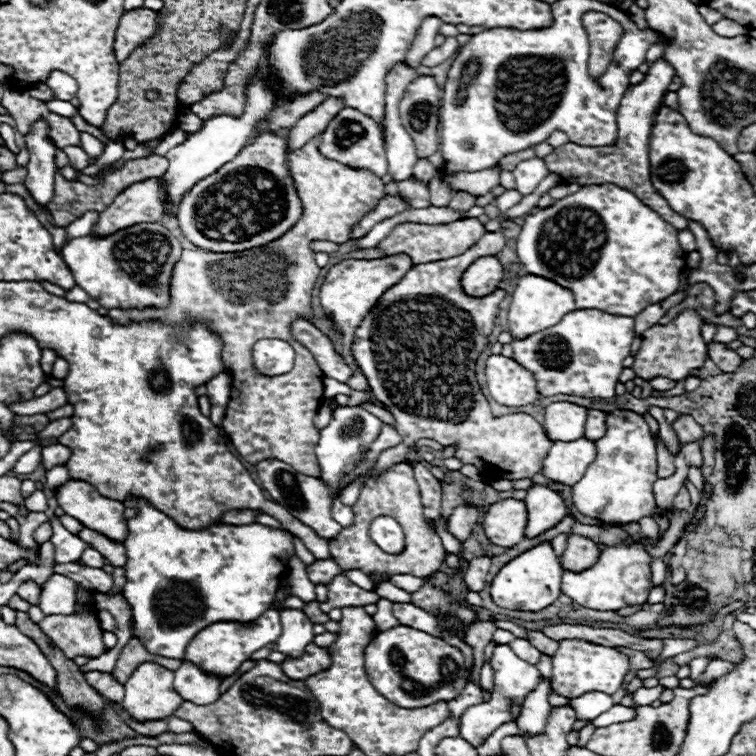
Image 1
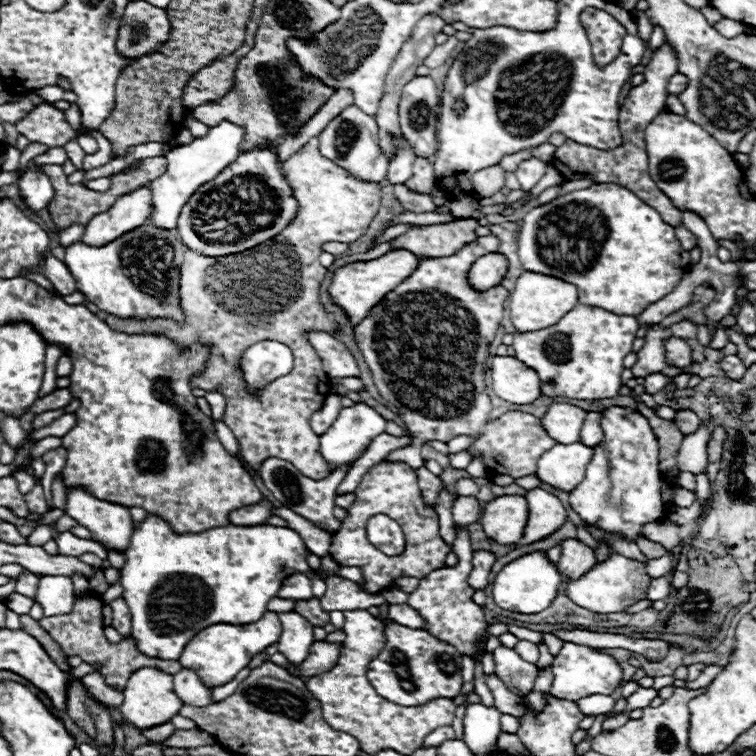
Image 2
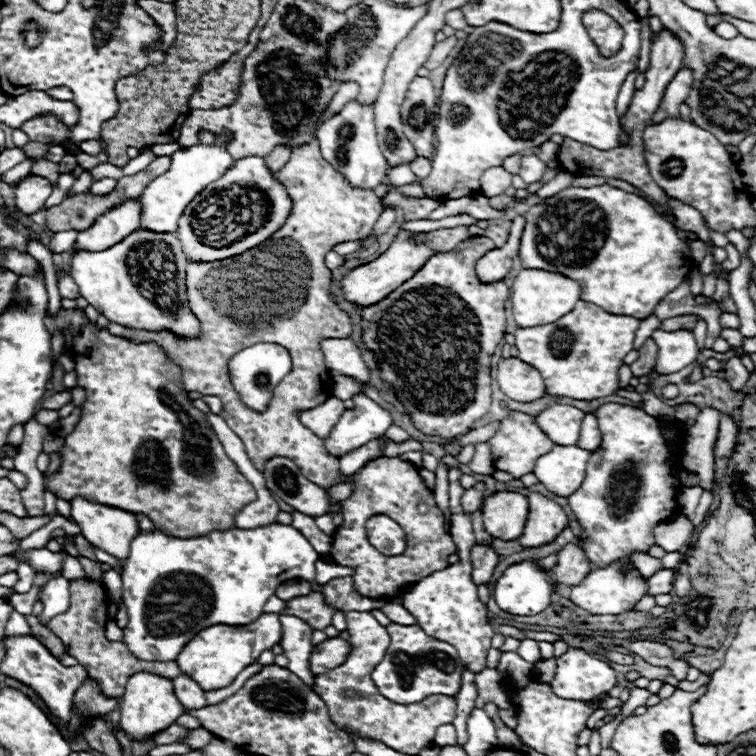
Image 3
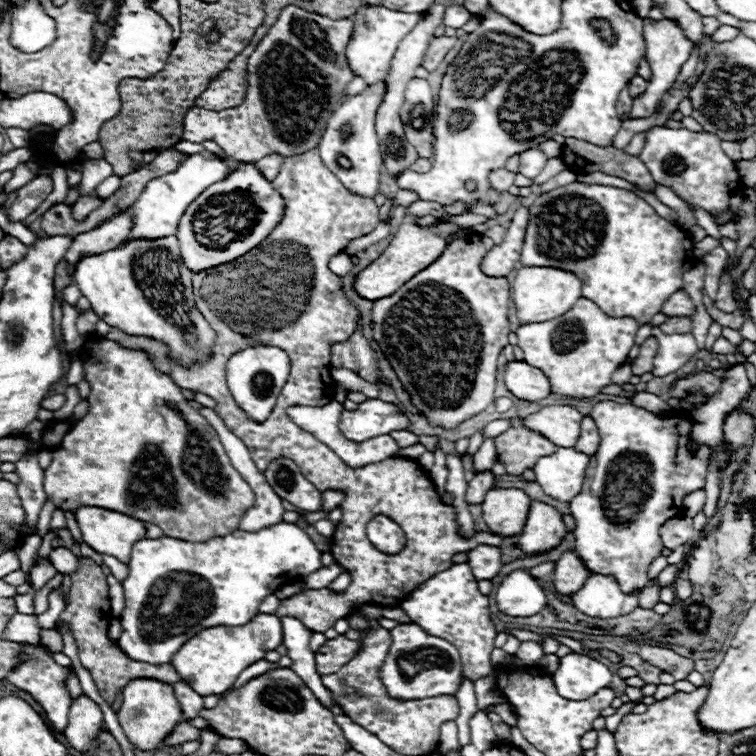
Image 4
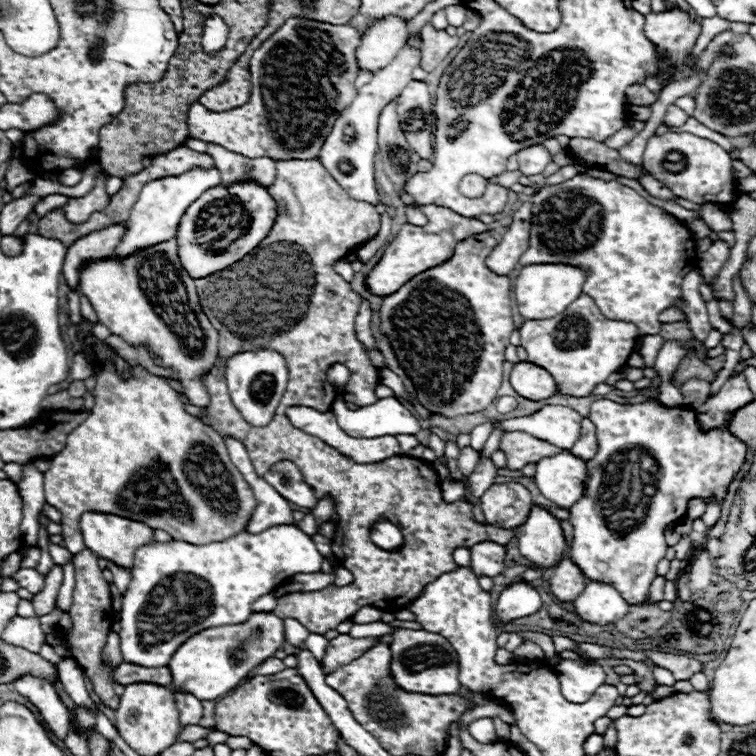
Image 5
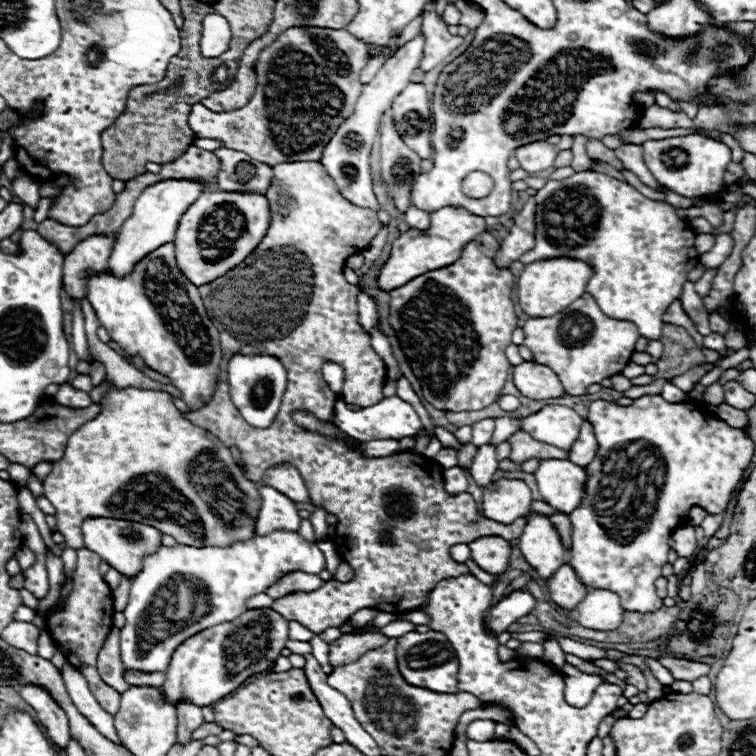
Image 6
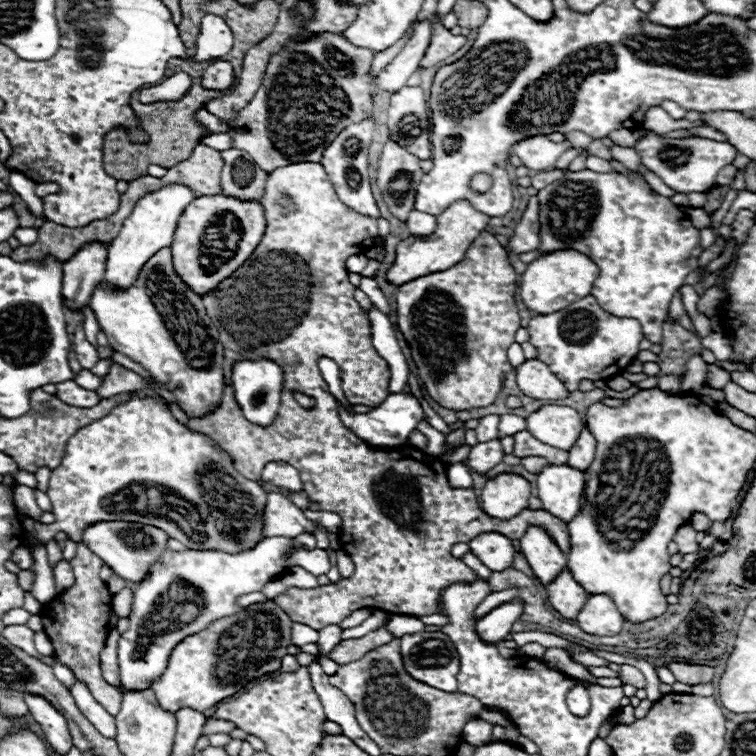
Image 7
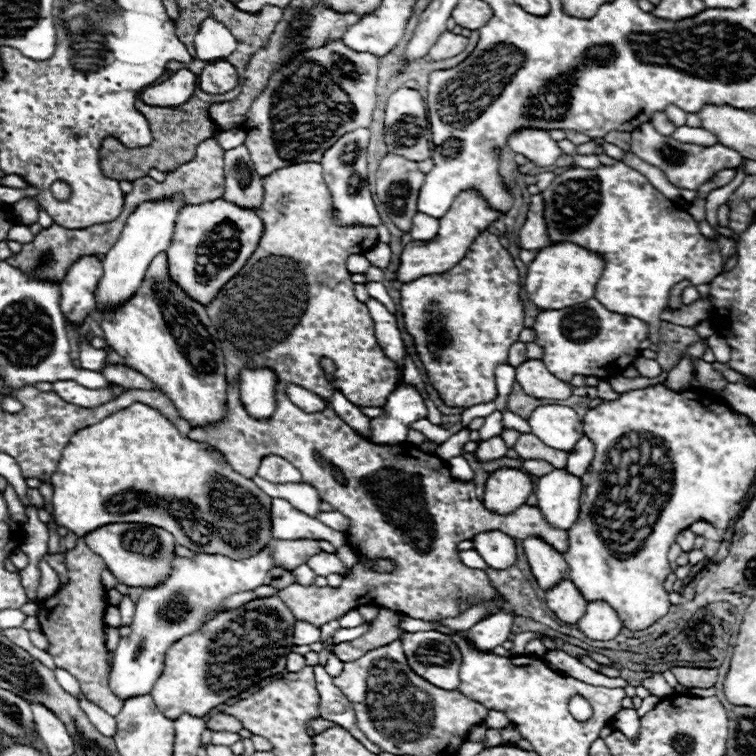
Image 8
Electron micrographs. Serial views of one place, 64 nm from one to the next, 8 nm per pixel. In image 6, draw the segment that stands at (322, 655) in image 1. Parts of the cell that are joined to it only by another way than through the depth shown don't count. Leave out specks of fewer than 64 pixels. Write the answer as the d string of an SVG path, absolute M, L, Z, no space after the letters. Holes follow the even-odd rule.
M368 632L368 634L344 634L336 642L330 644L330 654L328 660L330 664L344 666L354 660L358 660L362 654L366 654L372 648L378 648L388 642L388 636L382 632Z

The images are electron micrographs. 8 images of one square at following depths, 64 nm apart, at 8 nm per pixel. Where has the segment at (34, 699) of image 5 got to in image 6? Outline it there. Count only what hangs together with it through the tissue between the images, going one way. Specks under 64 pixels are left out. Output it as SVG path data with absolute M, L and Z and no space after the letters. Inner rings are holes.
M24 686L24 688L20 688L20 696L38 712L36 718L46 728L48 738L58 748L66 748L68 740L70 740L68 718L64 714L64 710L60 710L60 706L56 706L56 702L50 698L50 694L36 686Z

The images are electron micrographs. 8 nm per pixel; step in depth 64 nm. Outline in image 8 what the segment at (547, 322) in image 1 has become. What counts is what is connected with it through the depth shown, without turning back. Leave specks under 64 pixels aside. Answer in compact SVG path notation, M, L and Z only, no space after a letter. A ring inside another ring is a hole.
M558 242L538 250L536 258L528 264L524 288L528 298L542 310L560 310L594 298L596 282L604 270L604 258L572 242Z

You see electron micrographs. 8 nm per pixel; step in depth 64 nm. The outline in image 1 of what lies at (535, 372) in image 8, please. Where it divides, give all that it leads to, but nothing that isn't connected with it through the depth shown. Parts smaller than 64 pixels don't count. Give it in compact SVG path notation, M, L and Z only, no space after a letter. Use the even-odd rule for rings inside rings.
M488 356L486 378L492 398L504 406L526 406L540 398L532 372L506 356Z

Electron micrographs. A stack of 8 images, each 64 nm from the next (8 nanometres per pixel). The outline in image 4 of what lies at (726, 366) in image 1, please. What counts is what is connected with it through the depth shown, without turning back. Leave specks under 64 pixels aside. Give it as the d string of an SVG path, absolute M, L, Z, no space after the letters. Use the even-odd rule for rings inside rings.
M742 364L728 368L720 392L716 392L708 402L692 412L692 450L698 450L700 444L720 442L724 418L748 398L748 392L750 382L746 376L746 368Z

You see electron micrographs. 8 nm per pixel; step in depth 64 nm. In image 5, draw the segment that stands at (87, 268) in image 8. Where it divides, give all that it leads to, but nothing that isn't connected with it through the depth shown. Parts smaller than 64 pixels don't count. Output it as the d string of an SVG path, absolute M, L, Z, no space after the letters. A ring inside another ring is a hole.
M124 224L110 226L100 232L92 232L84 238L78 238L66 254L64 260L64 278L70 286L70 290L78 290L80 284L80 270L90 260L108 258L114 254L114 248L118 246L120 238L124 234Z

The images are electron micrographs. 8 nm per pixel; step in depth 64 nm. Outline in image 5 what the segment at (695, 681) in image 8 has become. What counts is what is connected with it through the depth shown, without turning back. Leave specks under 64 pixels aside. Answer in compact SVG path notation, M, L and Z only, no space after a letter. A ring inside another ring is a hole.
M646 652L646 656L654 664L670 670L676 680L690 680L694 674L702 672L702 664L698 660L694 660L694 658L688 658L688 656L666 654L666 652Z

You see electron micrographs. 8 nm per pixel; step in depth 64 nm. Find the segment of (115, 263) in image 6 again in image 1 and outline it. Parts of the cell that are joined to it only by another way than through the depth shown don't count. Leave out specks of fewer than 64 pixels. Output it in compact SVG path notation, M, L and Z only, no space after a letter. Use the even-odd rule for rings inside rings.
M252 82L246 90L246 112L242 118L232 118L232 116L216 116L210 118L208 122L204 122L202 130L196 134L190 134L186 142L182 142L180 146L172 148L166 158L170 162L168 172L162 176L162 180L166 182L164 190L166 190L166 212L170 216L176 216L178 206L184 198L186 192L192 190L192 186L196 186L196 182L208 178L210 174L214 174L216 170L220 170L220 166L224 166L226 162L230 162L232 158L236 158L236 154L250 142L250 138L254 136L252 128L254 122L262 120L264 114L268 114L268 110L272 108L272 94L260 86L258 82Z

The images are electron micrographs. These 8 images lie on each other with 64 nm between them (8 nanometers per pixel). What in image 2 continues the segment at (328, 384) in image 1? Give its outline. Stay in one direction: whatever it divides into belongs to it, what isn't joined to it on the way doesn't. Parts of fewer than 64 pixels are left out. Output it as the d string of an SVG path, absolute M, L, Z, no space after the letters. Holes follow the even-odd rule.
M348 392L347 396L354 402L352 408L344 408L340 412L340 418L336 418L336 422L326 430L326 434L320 436L320 448L322 448L322 456L326 462L330 462L332 470L336 470L340 464L352 462L356 458L356 454L360 454L364 448L370 446L370 442L384 432L386 428L386 418L382 414L378 414L372 406L368 406L363 402L357 392Z

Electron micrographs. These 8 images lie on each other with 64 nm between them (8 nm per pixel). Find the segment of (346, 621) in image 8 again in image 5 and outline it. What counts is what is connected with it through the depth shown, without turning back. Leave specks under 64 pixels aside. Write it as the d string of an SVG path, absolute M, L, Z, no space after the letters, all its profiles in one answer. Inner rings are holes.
M364 606L350 620L352 620L352 624L368 624L368 622L380 620L380 616L382 616L382 610L372 608L372 606Z

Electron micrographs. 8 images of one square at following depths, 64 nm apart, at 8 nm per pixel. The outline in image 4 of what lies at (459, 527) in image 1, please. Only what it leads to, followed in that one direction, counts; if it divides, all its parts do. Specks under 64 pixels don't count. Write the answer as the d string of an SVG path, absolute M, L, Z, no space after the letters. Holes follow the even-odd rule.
M482 470L476 472L476 476L468 482L468 492L466 492L466 502L468 504L480 504L486 496L486 492L494 486L494 474L492 470Z

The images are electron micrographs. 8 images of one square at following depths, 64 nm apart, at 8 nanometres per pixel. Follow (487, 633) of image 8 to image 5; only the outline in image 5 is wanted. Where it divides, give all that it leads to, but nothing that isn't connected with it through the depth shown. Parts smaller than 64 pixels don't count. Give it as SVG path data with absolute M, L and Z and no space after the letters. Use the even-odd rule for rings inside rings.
M514 582L500 594L494 608L494 618L502 624L508 624L510 620L530 616L532 612L540 610L540 606L540 594L532 586L526 582Z

